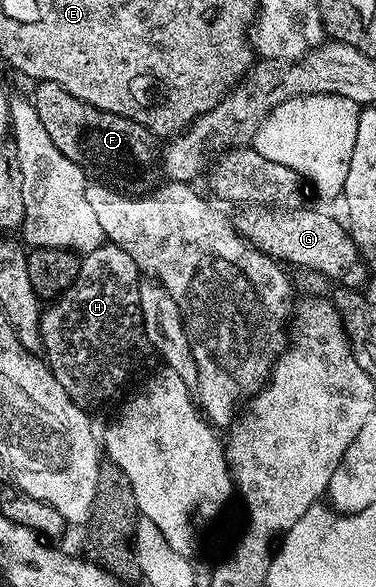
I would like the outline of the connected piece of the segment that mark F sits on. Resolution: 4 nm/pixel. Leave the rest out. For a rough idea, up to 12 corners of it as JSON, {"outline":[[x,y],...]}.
{"outline":[[40,81],[47,137],[121,189],[158,182],[155,136],[119,113]]}

